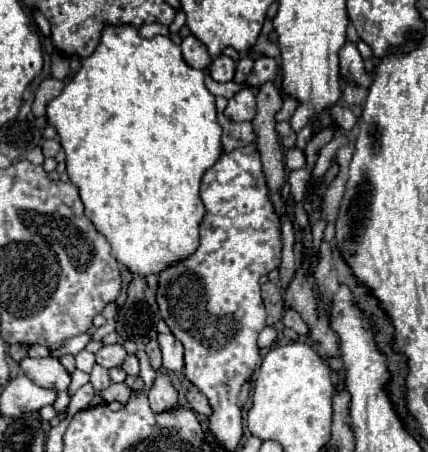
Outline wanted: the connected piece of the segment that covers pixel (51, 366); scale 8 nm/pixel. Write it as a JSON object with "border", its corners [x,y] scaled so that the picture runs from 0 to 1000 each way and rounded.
{"border":[[[58,790],[49,799],[49,816],[58,821],[58,830],[91,856],[105,861],[124,861],[133,869],[133,883],[124,892],[133,923],[124,923],[114,936],[133,940],[138,931],[138,914],[147,914],[166,887],[161,878],[161,847],[166,847],[166,830],[157,825],[157,816],[143,808],[138,794],[129,790],[96,790],[96,794],[68,794]]]}

